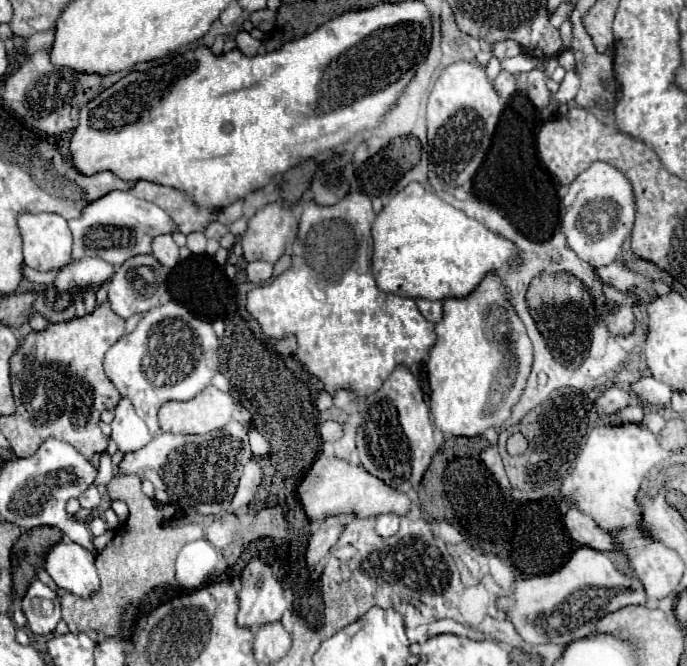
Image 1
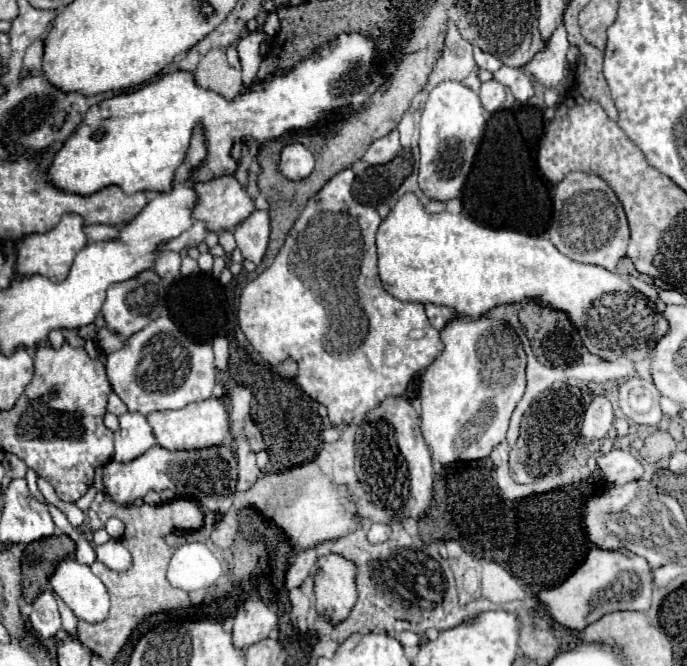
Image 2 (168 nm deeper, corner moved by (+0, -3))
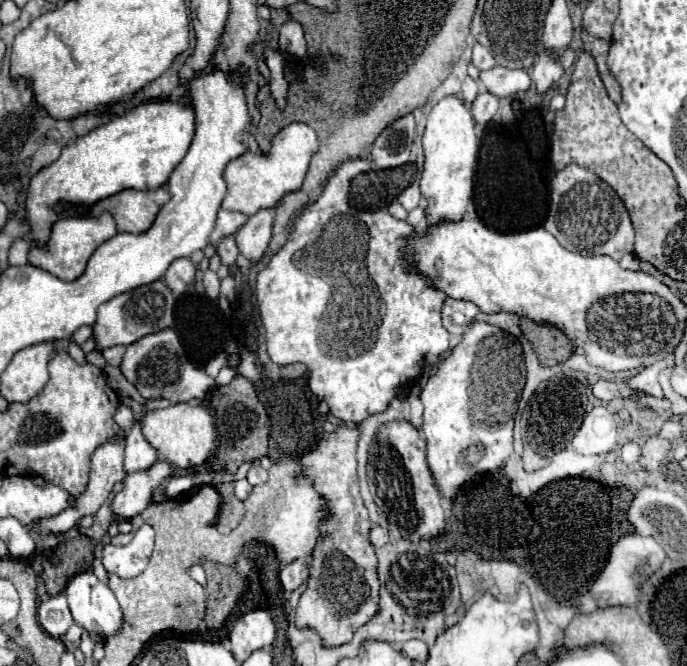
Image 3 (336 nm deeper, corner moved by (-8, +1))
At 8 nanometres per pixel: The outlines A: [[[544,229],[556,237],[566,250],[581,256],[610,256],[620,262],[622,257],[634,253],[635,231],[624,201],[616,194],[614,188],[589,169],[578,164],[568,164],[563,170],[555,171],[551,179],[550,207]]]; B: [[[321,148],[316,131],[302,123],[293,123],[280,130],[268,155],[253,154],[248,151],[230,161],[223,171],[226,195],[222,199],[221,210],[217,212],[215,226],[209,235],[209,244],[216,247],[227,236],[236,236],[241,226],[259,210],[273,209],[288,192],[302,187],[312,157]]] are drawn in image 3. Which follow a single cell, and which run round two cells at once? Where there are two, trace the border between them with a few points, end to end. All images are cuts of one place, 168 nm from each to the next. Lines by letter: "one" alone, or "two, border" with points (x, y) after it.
A: one
B: two, border (221, 209), (240, 211), (247, 217)

